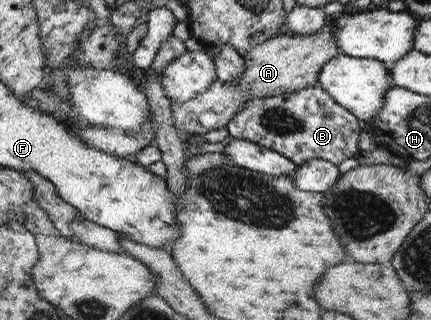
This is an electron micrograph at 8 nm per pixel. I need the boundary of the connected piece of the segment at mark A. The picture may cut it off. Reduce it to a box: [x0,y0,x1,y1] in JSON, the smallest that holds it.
[171,25,340,134]

